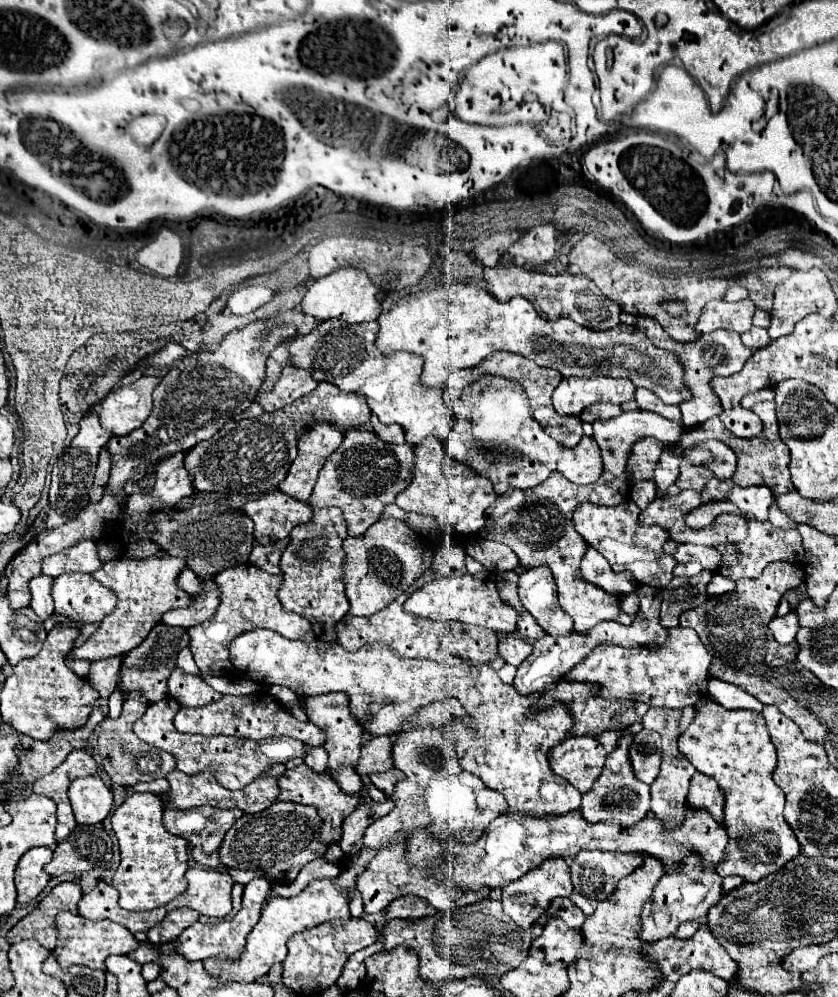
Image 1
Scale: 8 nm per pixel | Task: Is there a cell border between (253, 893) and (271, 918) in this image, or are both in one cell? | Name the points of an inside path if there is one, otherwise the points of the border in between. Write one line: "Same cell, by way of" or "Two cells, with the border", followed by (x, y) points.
Two cells, with the border (233, 957), (238, 957), (242, 954), (246, 945), (246, 938), (254, 929), (254, 926), (256, 926), (258, 920), (260, 920), (265, 901), (269, 897)

